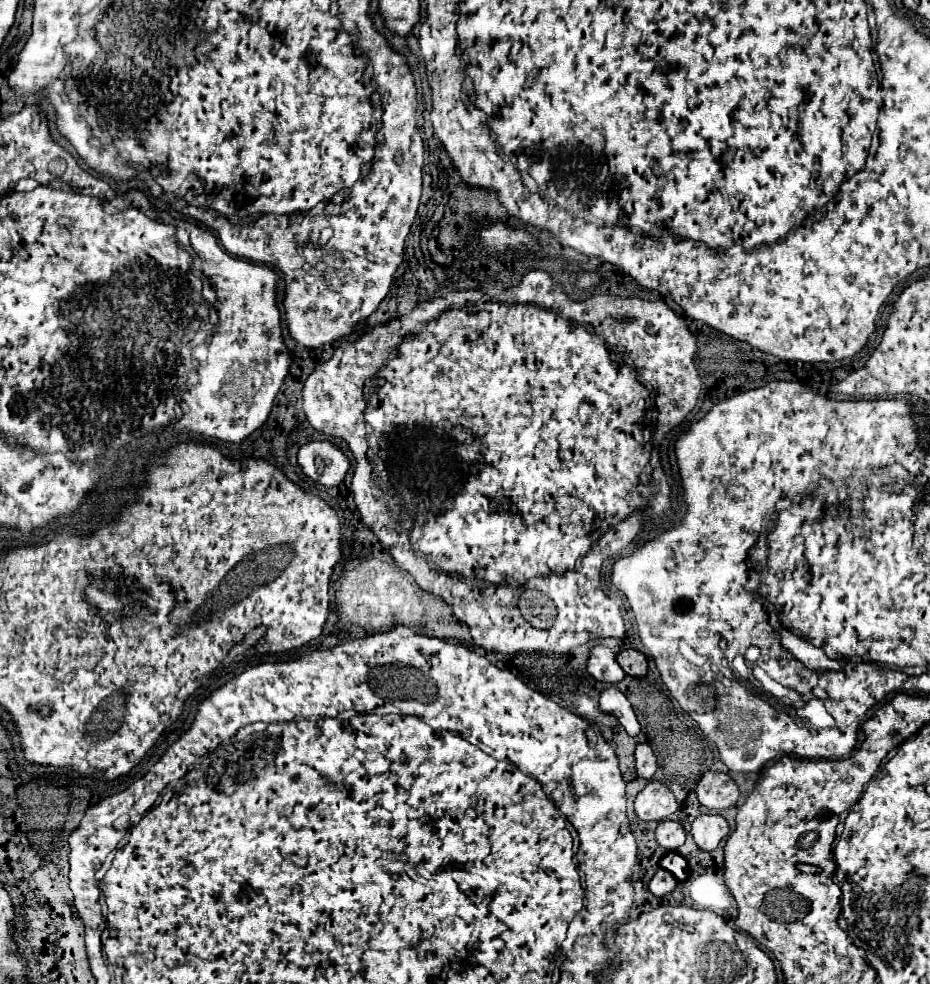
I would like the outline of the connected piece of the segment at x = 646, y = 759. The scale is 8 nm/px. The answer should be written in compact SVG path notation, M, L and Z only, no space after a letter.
M637 743L637 749L635 749L635 765L637 765L639 777L643 777L643 779L649 781L655 775L657 759L655 759L655 753L651 751L651 745L649 743Z

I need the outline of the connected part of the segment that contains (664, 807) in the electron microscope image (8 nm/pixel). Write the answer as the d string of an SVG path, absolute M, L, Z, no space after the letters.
M651 779L647 787L635 797L635 813L641 821L665 821L671 819L675 811L675 795L657 779Z

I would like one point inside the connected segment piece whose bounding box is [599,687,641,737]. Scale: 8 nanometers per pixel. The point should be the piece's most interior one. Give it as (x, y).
(612, 701)

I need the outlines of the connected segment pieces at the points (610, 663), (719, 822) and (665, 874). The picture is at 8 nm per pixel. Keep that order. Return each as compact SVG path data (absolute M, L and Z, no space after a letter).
M595 645L591 651L589 651L589 661L587 661L587 671L597 679L597 681L603 681L603 683L619 683L625 673L623 669L619 667L617 659L615 659L615 653L609 649L609 647L603 647L603 645Z
M703 813L693 821L691 835L703 851L713 851L723 837L727 837L729 825L719 813Z
M659 869L659 871L653 875L653 879L649 881L649 891L651 891L655 897L663 897L665 893L671 893L671 891L675 889L675 885L677 885L677 879L675 879L669 871Z

